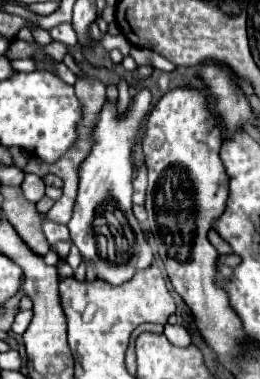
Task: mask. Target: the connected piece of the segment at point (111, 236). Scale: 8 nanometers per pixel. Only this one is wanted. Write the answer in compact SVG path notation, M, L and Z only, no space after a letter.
M141 86L135 98L129 102L125 114L117 114L117 102L105 98L105 104L99 112L97 126L91 136L94 140L89 156L79 166L79 190L75 200L73 218L67 228L71 232L73 244L81 250L85 260L95 260L97 276L109 284L127 282L137 270L147 268L153 262L151 246L143 236L143 226L131 212L131 182L133 182L133 164L131 152L137 144L139 130L151 106L151 90Z

